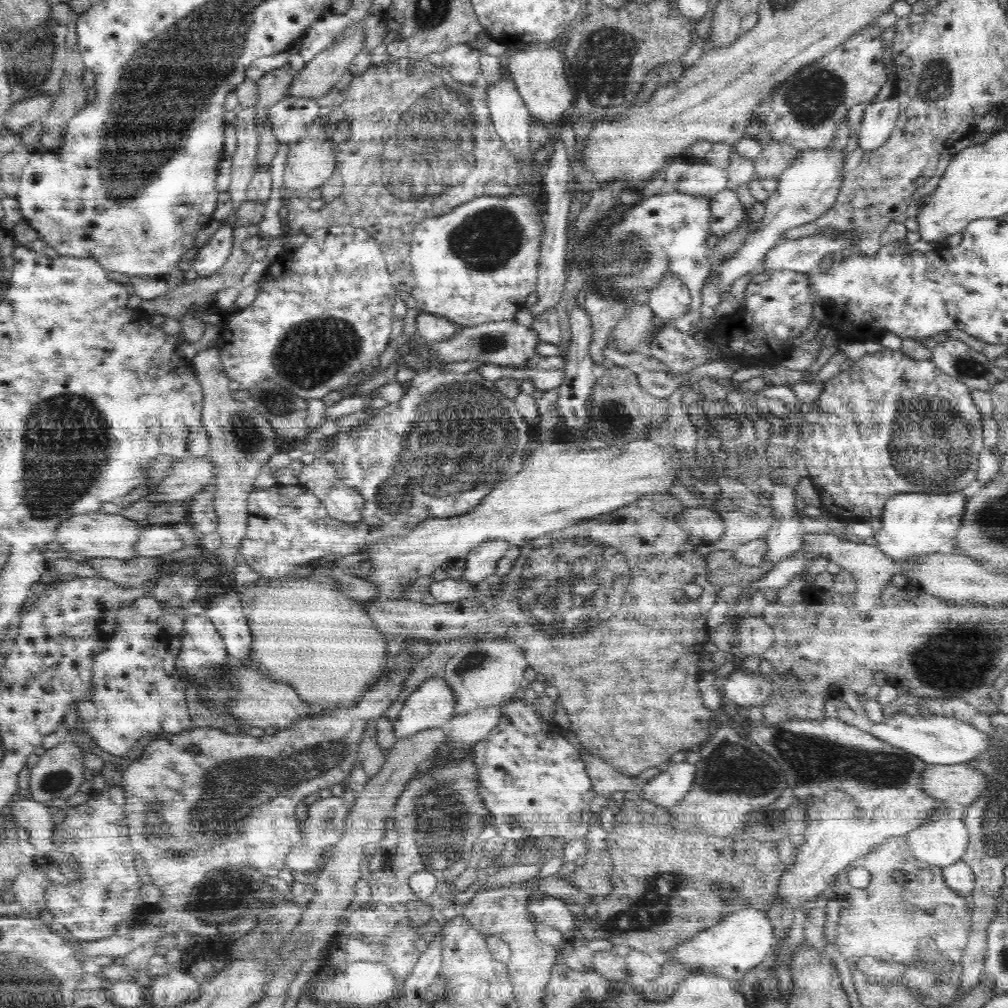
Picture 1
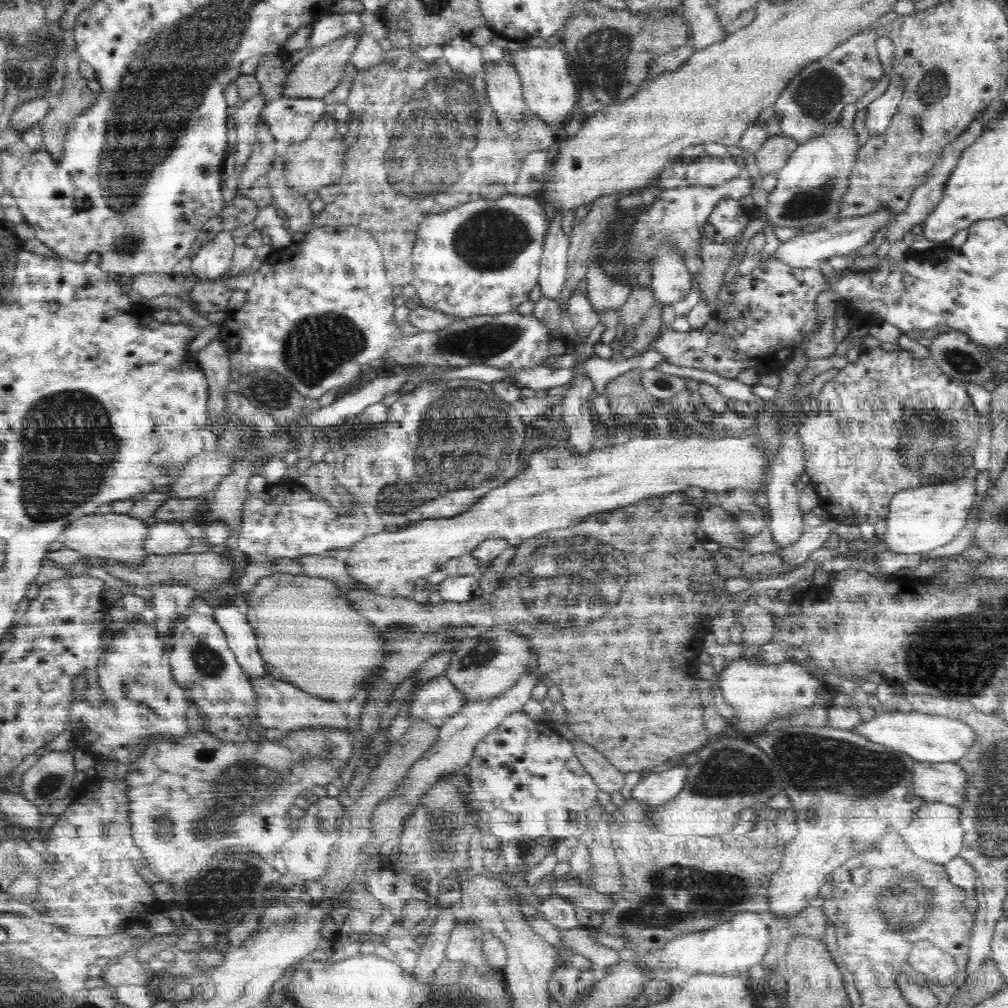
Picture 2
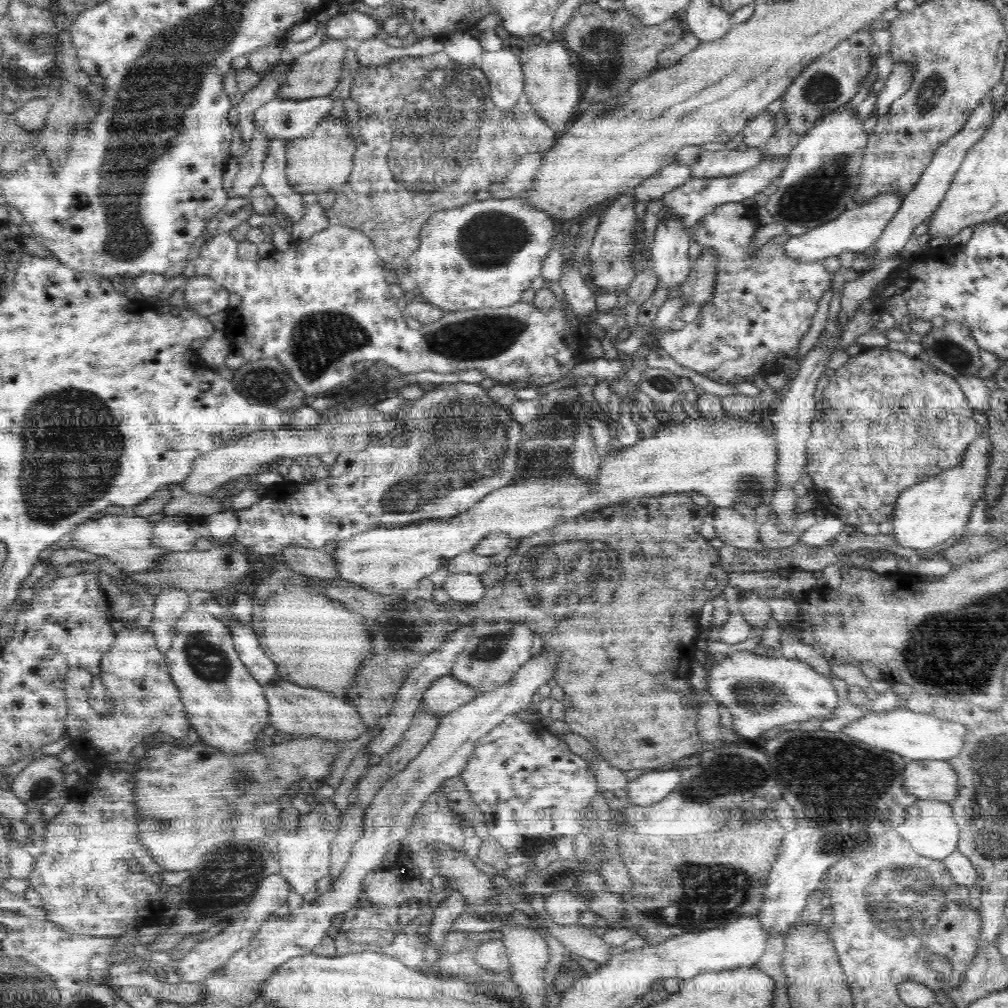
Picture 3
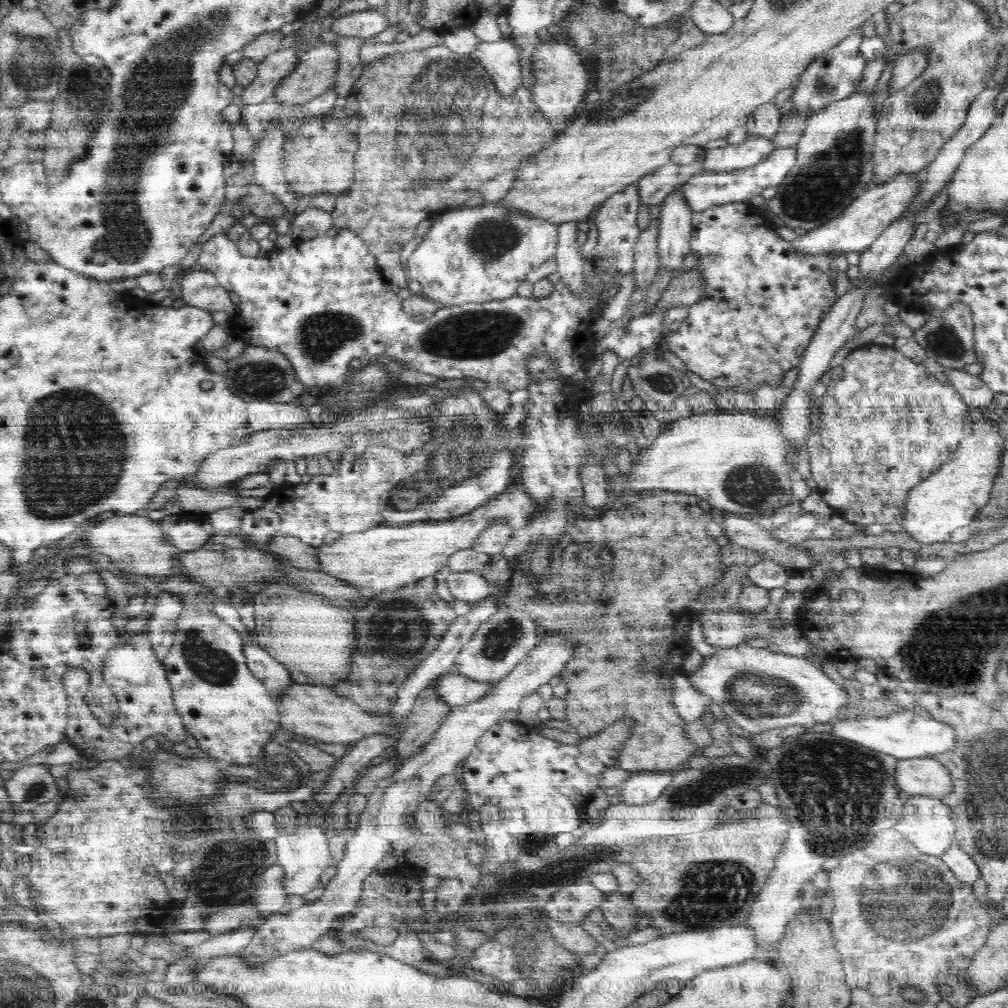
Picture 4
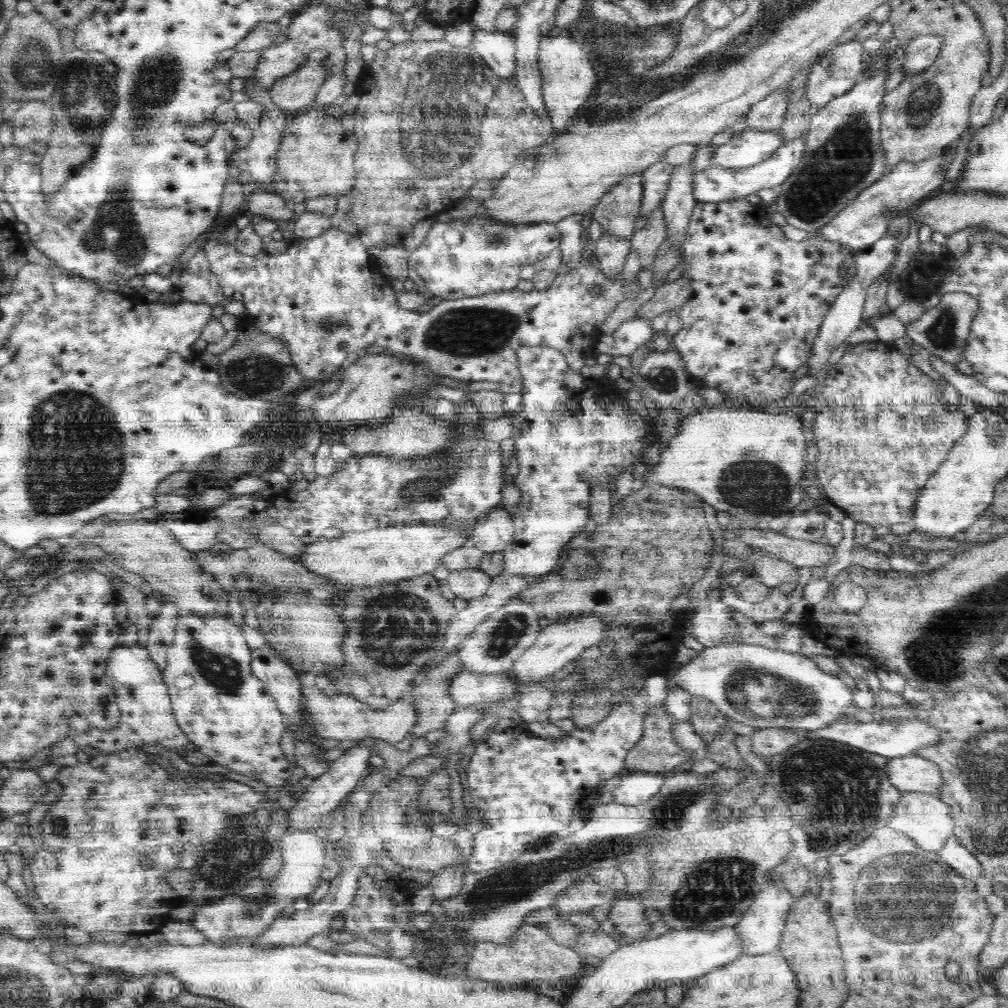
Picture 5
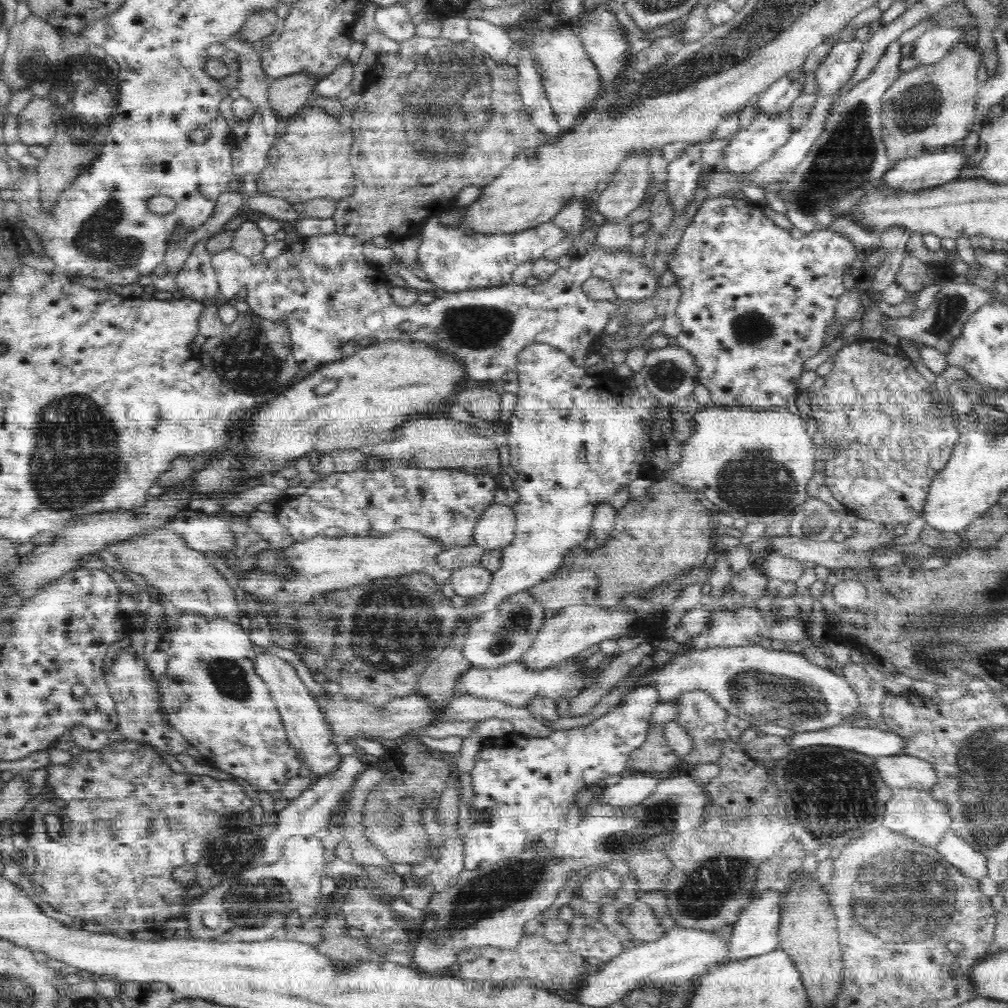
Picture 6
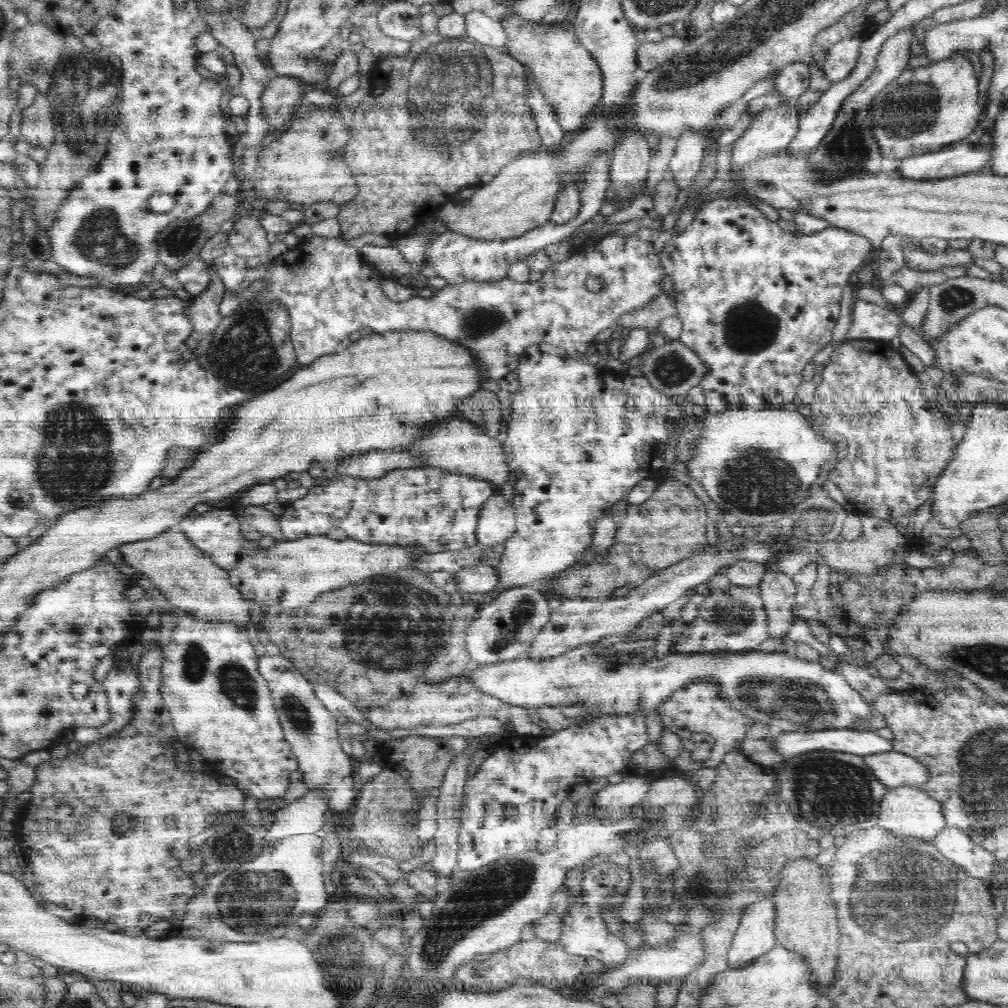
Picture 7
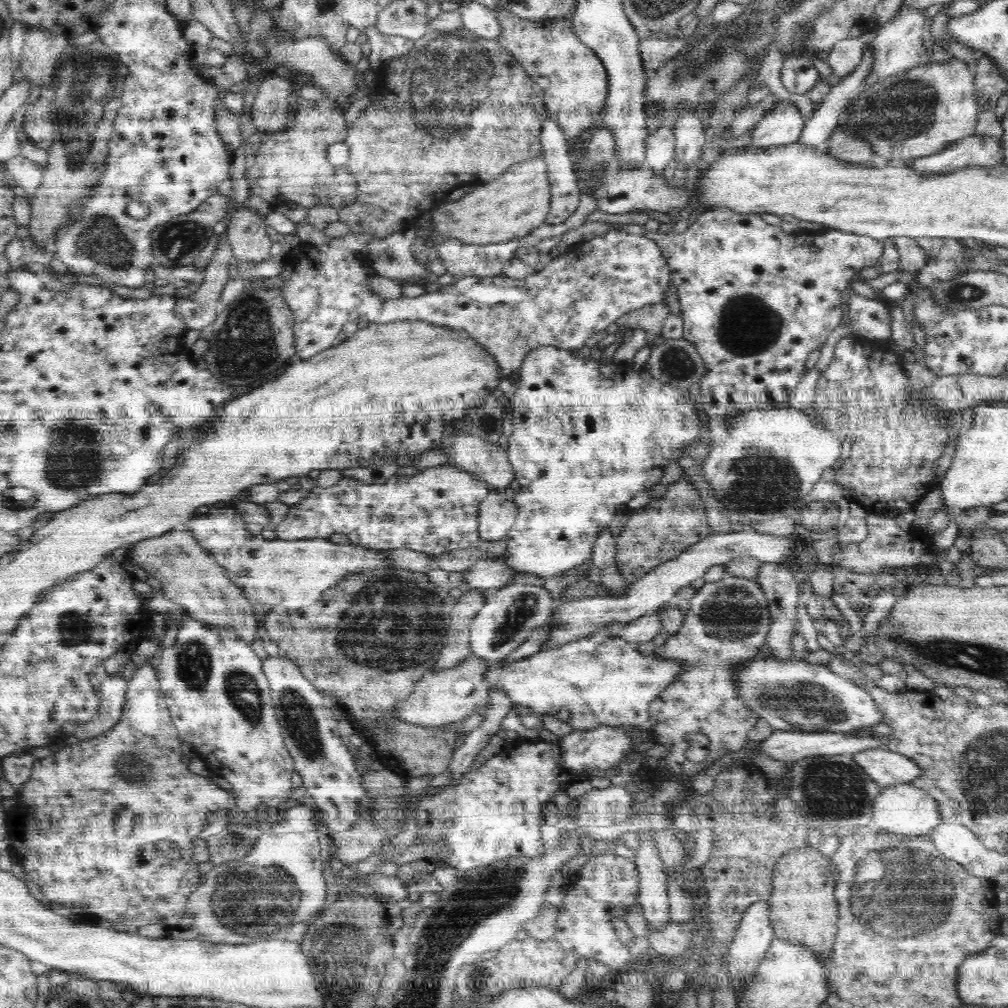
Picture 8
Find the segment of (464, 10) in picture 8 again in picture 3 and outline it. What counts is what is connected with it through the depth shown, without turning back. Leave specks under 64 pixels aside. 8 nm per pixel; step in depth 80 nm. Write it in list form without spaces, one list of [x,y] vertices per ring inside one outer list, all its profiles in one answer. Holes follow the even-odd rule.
[[[517,42],[504,44],[496,52],[482,50],[475,66],[482,69],[489,82],[490,100],[502,110],[516,106],[523,95],[524,75],[519,61]]]

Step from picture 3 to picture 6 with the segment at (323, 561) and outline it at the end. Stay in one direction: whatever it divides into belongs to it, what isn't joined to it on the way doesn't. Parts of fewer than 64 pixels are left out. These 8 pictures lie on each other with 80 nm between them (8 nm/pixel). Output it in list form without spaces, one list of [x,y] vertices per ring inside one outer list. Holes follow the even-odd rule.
[[[256,509],[246,515],[246,522],[250,528],[260,534],[273,550],[286,550],[294,544],[295,540],[278,522],[274,513],[257,511]]]

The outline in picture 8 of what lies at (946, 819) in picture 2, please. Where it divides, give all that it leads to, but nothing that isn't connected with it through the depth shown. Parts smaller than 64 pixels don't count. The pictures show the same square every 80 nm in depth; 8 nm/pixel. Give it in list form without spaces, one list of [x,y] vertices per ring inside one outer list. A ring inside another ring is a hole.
[[[912,783],[894,784],[884,787],[874,804],[874,822],[880,830],[894,834],[912,834],[912,836],[928,836],[941,822],[936,800],[924,790],[918,789]]]

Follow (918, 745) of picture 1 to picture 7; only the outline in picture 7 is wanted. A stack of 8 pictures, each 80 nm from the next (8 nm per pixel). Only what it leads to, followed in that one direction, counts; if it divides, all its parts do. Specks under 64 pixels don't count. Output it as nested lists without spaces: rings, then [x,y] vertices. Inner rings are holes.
[[[859,726],[838,730],[780,732],[772,741],[774,749],[786,759],[808,750],[838,750],[858,756],[892,751],[891,740]]]

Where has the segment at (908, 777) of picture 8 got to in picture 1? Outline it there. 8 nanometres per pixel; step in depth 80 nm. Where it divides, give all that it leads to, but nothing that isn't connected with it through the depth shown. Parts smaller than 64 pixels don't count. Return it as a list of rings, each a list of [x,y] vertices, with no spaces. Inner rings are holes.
[[[967,763],[928,765],[922,772],[925,794],[944,804],[972,805],[987,788],[986,777],[980,769]]]

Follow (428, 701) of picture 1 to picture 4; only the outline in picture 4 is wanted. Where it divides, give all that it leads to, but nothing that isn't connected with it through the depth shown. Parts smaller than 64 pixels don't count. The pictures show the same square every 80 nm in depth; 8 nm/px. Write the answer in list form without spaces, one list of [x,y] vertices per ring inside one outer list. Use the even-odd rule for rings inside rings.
[[[449,673],[438,679],[436,695],[453,708],[486,698],[492,692],[492,688],[494,688],[492,683],[482,683],[457,673]]]

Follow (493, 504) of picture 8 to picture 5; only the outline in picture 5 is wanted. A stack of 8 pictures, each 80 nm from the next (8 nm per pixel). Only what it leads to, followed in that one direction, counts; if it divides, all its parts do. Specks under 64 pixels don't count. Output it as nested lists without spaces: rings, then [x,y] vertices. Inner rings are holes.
[[[495,507],[474,527],[470,545],[485,553],[503,553],[504,547],[514,540],[515,526],[511,514],[503,507]]]

